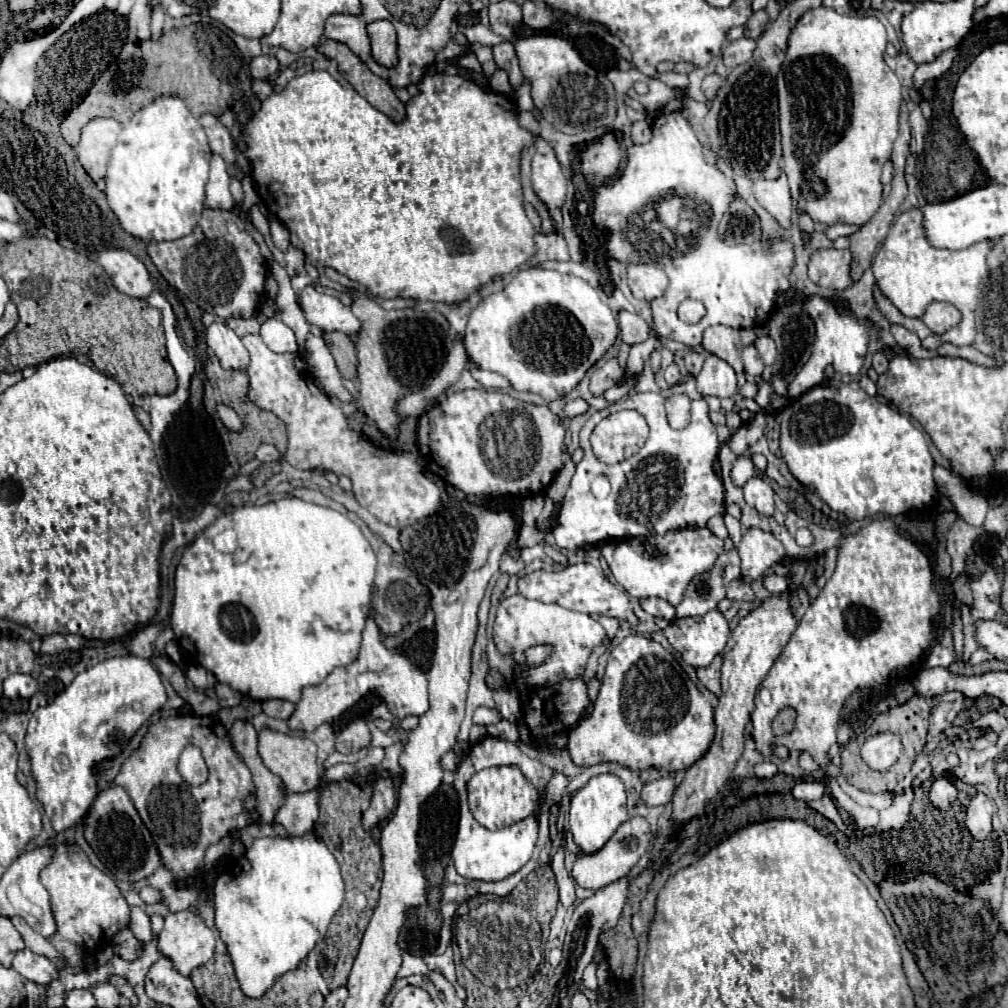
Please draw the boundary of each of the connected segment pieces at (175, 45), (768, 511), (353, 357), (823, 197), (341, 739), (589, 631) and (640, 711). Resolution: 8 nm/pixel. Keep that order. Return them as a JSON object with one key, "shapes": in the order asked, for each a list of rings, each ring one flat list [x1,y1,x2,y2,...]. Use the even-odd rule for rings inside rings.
{"shapes":[[[187,26,187,28,173,30,169,34,163,34,157,42,151,42,151,40,141,42,137,38,129,38,119,56,119,70,117,72,113,70,111,76,99,78,97,84,85,96,85,100,77,104,75,110,69,112,69,116,63,120,61,134,65,142,69,142,71,146,77,146,81,128,93,118,107,116,107,118,119,120,121,124,127,124,127,120,131,120,131,116,137,110,149,106,159,96,177,94,177,90,179,94,183,94,181,98,187,100,189,110,191,112,195,110,193,112,195,118,201,114,213,114,219,118,227,110,227,102,219,100,221,98,219,80,215,78,209,64,197,50,193,38,195,38,195,26]],[[753,476,745,488,743,488,743,494,745,494,745,502,755,508,759,514,765,514,765,516,773,516,777,512,775,508,775,492,773,488,763,480,763,478,757,478]],[[323,332,323,338,335,358,335,364,343,378,357,378,357,350,353,340,343,332]],[[825,6,809,10,789,36,789,50,777,74,783,172,789,178,793,200,815,222,867,224,883,202,881,168,891,158,903,100,901,84,883,60,885,46,887,34,877,18,843,16]],[[353,720,349,726,345,726,335,742,335,748,343,754,357,752,361,748,367,748,371,744,371,732,367,728,365,720]],[[519,594,503,598,497,608,497,622,493,624,493,638,497,650,509,654,513,664,519,666,525,662,525,650,529,646,549,644,551,654,539,666,527,666,523,672,517,672,517,682,525,688,541,688,549,684,559,684,561,680,573,680,585,672,587,660,595,646,607,640,603,626,589,614,573,612,561,608,559,604,543,604,539,600,529,600]],[[629,634,609,654,607,670,601,682,599,696,591,716,581,718,575,728,569,730,569,752,575,764,593,766,601,762,617,762,629,770,641,772,647,768,659,768,665,772,685,770,695,764,711,746,715,736,713,706,701,696,697,686,689,680,675,656,659,642,641,634]]]}

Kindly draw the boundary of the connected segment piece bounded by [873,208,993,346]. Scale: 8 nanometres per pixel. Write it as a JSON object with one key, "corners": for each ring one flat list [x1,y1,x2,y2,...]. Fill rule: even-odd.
{"corners":[[913,208,913,210,907,210,903,212,897,222,891,226,883,246,879,248,875,260,873,260,873,274,875,274,875,280,877,280,877,286,879,290,901,310,901,314,905,316,911,316,911,318,921,318,923,312,927,310,927,306,935,300,939,302,947,302,947,304,953,304,961,314,963,314,963,320,957,328,951,328,949,332,941,334,941,342,951,342,955,346,967,346,967,344,973,344,975,340,975,306,977,306,977,296,979,296,979,290,981,290,981,278,985,276,985,270,987,270,987,264,985,264,985,256,989,252,989,248,993,246,991,240,983,240,983,242,977,242,965,250,939,250,939,248,933,248,927,240,925,240,925,234,923,234,923,228,921,228,921,210,919,208]]}

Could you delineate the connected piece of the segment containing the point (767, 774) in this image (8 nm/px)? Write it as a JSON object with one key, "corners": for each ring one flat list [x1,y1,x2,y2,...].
{"corners":[[765,760,765,762,761,762,761,764,755,764,753,772,755,772,757,778,773,778,773,776,777,774,777,766,775,766,773,762]]}

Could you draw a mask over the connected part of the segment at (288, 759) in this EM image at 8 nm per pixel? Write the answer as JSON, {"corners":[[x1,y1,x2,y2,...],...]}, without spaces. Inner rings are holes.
{"corners":[[263,728,259,732,259,754,265,766,285,780,285,792,307,792,317,788,319,784,319,766,315,760,317,746,305,736,291,736,283,732,275,732,271,728]]}

